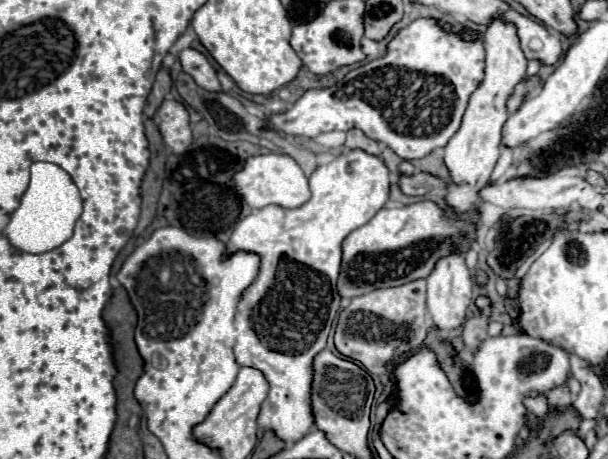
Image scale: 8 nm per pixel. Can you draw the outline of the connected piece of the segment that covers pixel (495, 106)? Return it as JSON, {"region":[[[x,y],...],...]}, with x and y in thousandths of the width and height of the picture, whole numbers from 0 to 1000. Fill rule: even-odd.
{"region":[[[809,48],[796,74],[799,87],[799,166],[793,183],[773,209],[770,235],[760,257],[760,275],[740,301],[730,322],[730,353],[740,370],[740,405],[734,418],[734,440],[750,458],[750,466],[773,462],[780,440],[786,440],[786,414],[806,392],[806,379],[826,331],[826,279],[836,261],[836,214],[842,209],[849,183],[865,157],[868,131],[855,109],[849,65],[832,48]]]}

